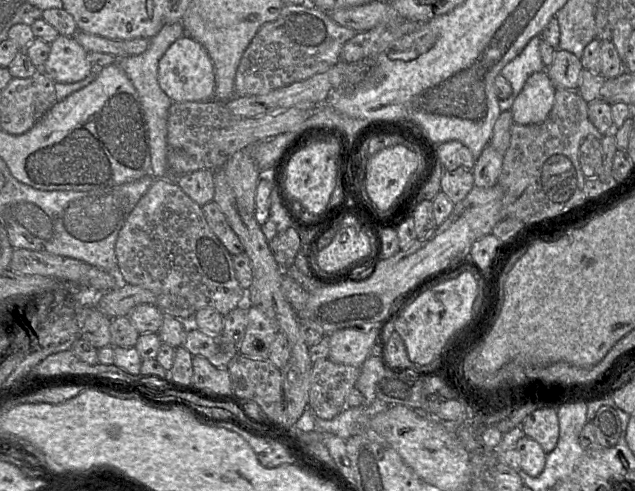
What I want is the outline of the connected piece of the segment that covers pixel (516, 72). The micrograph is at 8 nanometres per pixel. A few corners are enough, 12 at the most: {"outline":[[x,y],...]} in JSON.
{"outline":[[541,36],[501,70],[518,95],[528,77],[546,71],[540,54]]}

